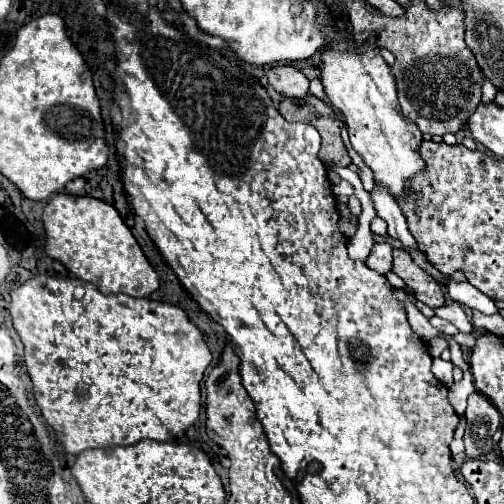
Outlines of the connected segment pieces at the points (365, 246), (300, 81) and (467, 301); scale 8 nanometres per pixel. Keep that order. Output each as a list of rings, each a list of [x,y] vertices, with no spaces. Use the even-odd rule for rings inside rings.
[[[329,167],[329,169],[337,171],[343,179],[347,179],[347,181],[355,187],[355,195],[359,197],[359,201],[361,201],[361,205],[363,205],[363,213],[359,215],[357,233],[349,239],[347,247],[349,247],[349,257],[351,257],[353,261],[365,261],[365,257],[369,255],[371,247],[375,245],[373,233],[371,233],[371,229],[369,229],[369,221],[377,215],[377,213],[373,211],[373,207],[371,207],[371,205],[373,205],[373,203],[371,203],[371,197],[369,197],[369,193],[363,189],[363,183],[361,183],[359,175],[353,173],[349,167],[345,167],[345,169],[341,169],[341,167]]]
[[[291,65],[271,67],[267,71],[267,79],[273,85],[273,89],[287,97],[305,97],[309,91],[309,79]]]
[[[443,275],[443,285],[445,285],[445,289],[447,289],[447,293],[449,293],[449,297],[451,297],[453,301],[457,301],[457,303],[461,303],[461,305],[465,305],[465,307],[477,309],[477,311],[481,311],[481,313],[485,313],[485,315],[497,313],[497,307],[495,307],[495,303],[493,303],[493,299],[485,297],[485,295],[483,295],[477,287],[473,287],[469,281],[459,283],[459,281],[455,281],[453,277],[445,277],[445,275]]]

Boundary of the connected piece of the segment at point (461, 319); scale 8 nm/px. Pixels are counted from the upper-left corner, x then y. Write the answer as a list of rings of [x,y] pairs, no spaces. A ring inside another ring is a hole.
[[[457,303],[439,307],[439,309],[435,311],[435,315],[439,315],[439,317],[445,319],[445,321],[451,321],[461,333],[471,333],[471,331],[473,331],[471,321],[467,319],[467,315],[465,315],[465,311],[461,309],[461,305],[457,305]],[[467,329],[471,329],[471,331],[467,331]]]

